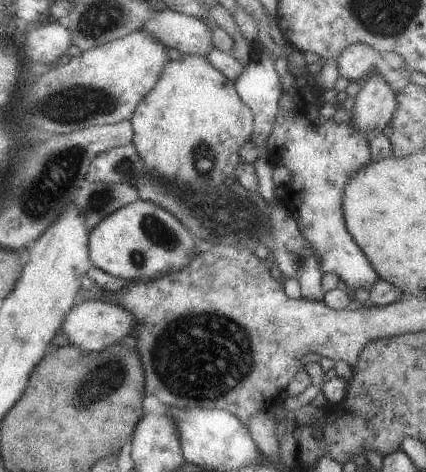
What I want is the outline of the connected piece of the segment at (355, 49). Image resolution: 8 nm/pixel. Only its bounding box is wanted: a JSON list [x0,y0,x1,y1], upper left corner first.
[336,43,382,82]

